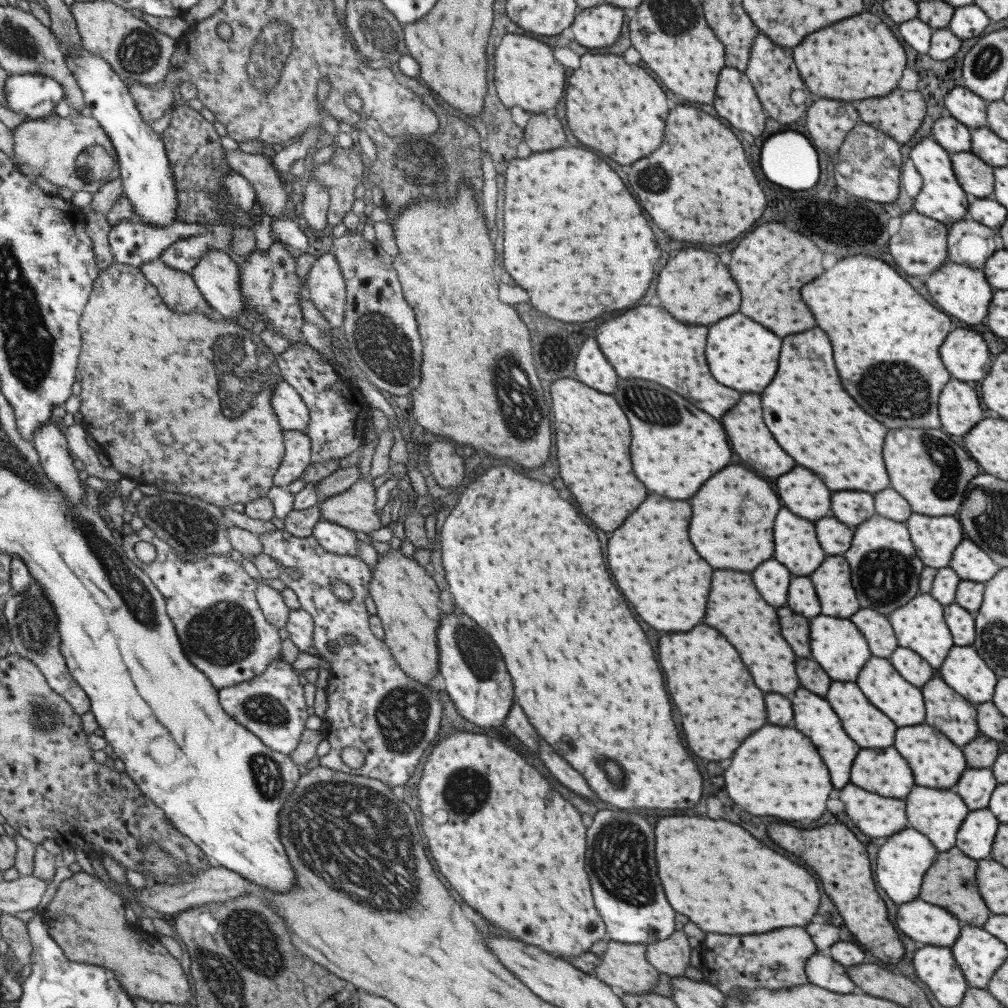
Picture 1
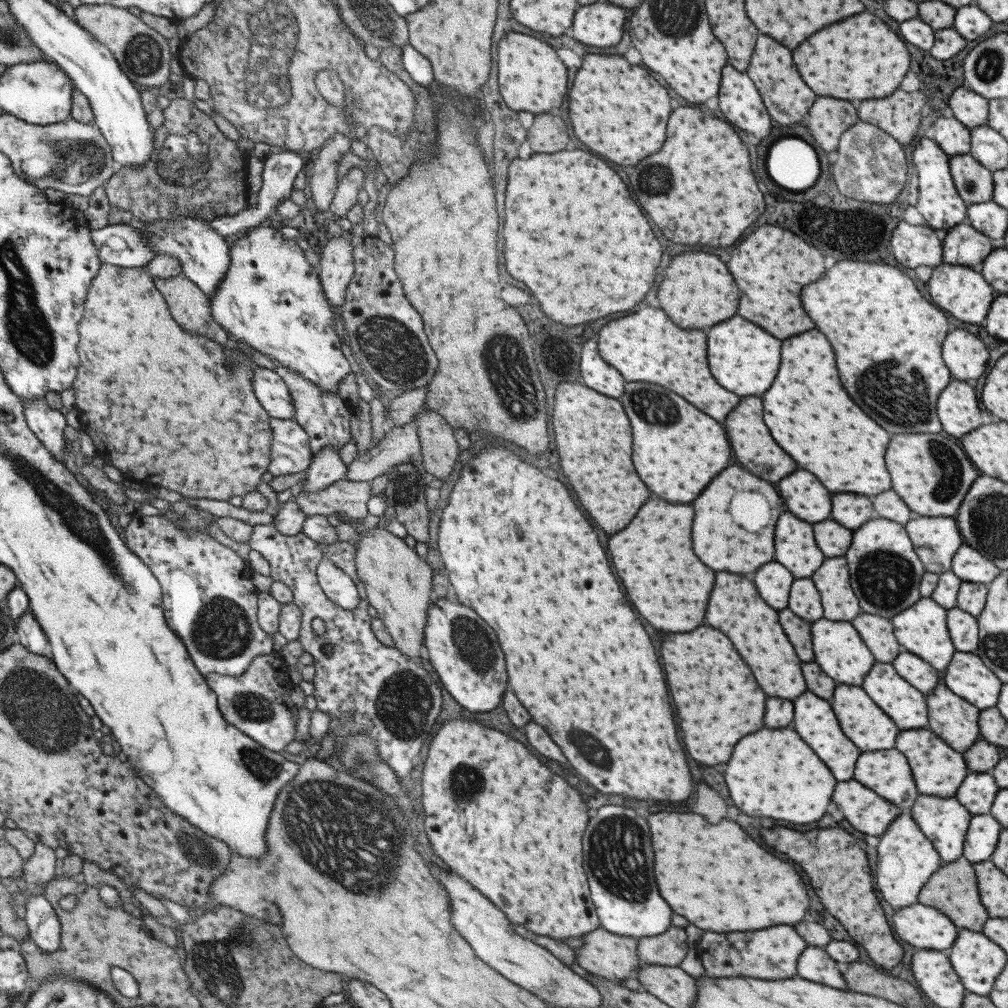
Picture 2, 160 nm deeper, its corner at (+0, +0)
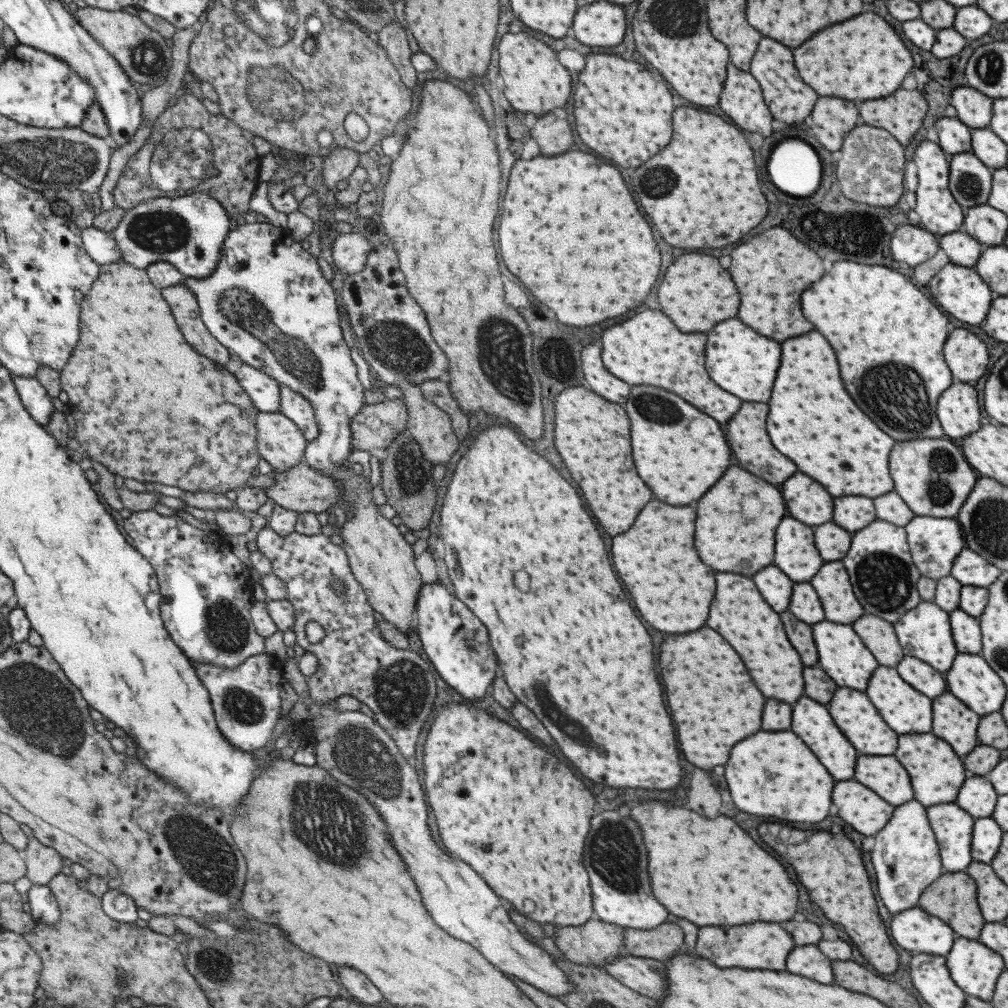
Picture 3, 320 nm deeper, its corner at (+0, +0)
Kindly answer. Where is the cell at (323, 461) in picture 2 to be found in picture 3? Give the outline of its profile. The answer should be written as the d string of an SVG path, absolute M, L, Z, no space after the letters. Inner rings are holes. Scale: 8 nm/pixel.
M265 220L237 225L227 235L215 272L207 278L186 277L182 284L190 288L202 309L202 319L213 336L236 353L243 362L262 370L302 394L315 409L320 435L310 441L305 462L323 476L337 477L339 468L347 464L352 452L354 430L352 422L367 404L365 386L359 380L359 368L351 358L341 330L341 314L337 309L337 294L333 284L317 264L317 257L303 248L301 241L291 236L289 228L273 226Z

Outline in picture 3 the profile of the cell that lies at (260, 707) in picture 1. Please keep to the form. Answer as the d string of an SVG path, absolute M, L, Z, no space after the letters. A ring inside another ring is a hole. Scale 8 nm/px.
M269 653L251 656L235 669L191 661L202 683L209 689L220 732L226 739L241 750L252 751L267 746L273 738L277 720L282 716L279 680L283 674L283 661Z

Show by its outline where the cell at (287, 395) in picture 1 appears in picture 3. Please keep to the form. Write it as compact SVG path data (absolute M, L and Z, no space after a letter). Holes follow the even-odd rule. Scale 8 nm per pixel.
M243 362L235 376L260 412L279 412L282 385L272 376Z

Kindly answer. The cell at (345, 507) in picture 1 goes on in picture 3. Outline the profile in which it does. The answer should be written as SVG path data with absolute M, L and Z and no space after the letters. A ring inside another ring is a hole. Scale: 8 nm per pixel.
M306 462L297 464L295 468L289 468L287 472L273 470L272 476L275 477L277 482L273 484L273 488L269 488L266 492L277 505L283 506L288 510L299 512L300 514L313 512L318 516L325 516L329 508L335 506L336 502L341 502L340 496L343 491L337 485L337 480L323 476L321 472L317 472L315 468L311 468Z

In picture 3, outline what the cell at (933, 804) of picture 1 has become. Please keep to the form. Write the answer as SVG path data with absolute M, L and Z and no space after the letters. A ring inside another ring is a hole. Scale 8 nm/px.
M954 802L925 806L927 820L933 831L942 868L957 872L972 861L970 840L974 818Z

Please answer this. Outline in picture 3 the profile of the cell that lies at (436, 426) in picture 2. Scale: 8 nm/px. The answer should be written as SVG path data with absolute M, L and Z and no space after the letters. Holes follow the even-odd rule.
M405 383L399 388L402 392L402 401L406 408L406 429L410 435L417 441L421 449L423 458L431 461L431 464L445 464L457 450L457 437L452 431L450 418L446 412L437 408L432 402L429 402L420 391L418 385Z

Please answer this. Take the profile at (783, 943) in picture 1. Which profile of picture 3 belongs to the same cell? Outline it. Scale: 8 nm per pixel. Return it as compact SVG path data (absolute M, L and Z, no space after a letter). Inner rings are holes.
M741 924L741 926L703 926L697 932L695 952L711 960L717 968L751 968L751 970L785 970L785 958L793 948L791 936L779 924Z

